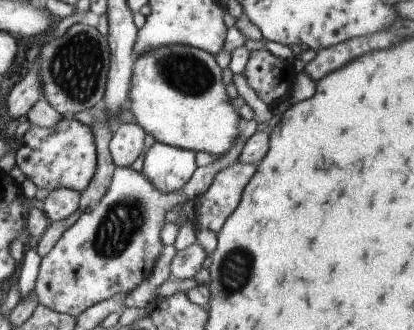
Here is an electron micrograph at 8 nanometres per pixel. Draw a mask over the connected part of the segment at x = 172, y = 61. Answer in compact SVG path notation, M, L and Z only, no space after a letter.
M174 45L168 47L153 48L153 51L148 51L133 60L132 72L131 72L131 87L129 90L129 99L131 102L130 112L133 114L133 118L136 124L140 125L146 132L146 134L152 134L155 140L159 143L166 143L167 145L174 145L175 147L185 148L193 150L195 153L198 151L211 152L217 155L226 154L230 150L231 146L236 143L236 140L240 134L238 128L238 122L241 120L238 113L236 113L232 106L228 104L228 100L231 100L224 84L222 84L222 70L216 64L215 55L205 50L200 50L196 47L188 45Z

